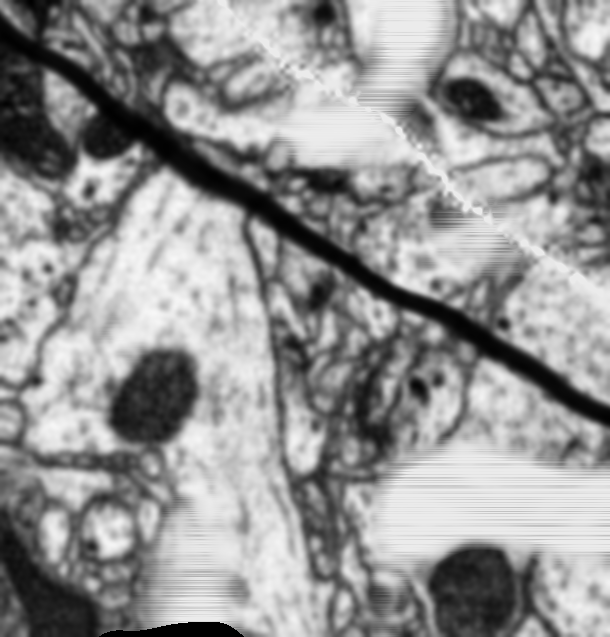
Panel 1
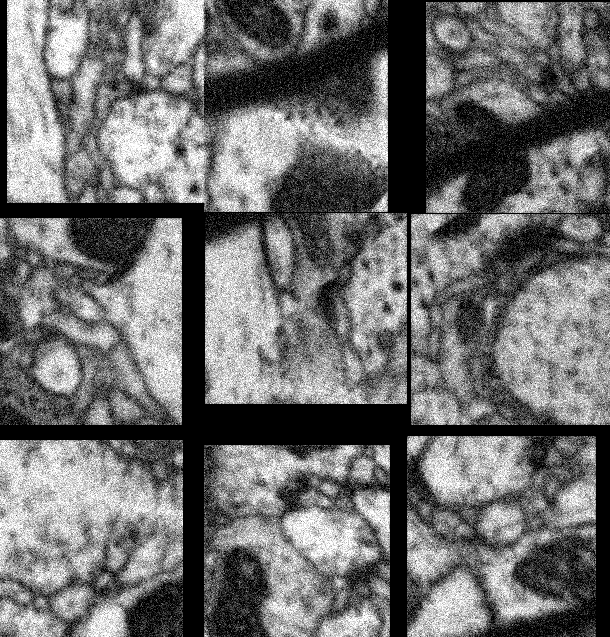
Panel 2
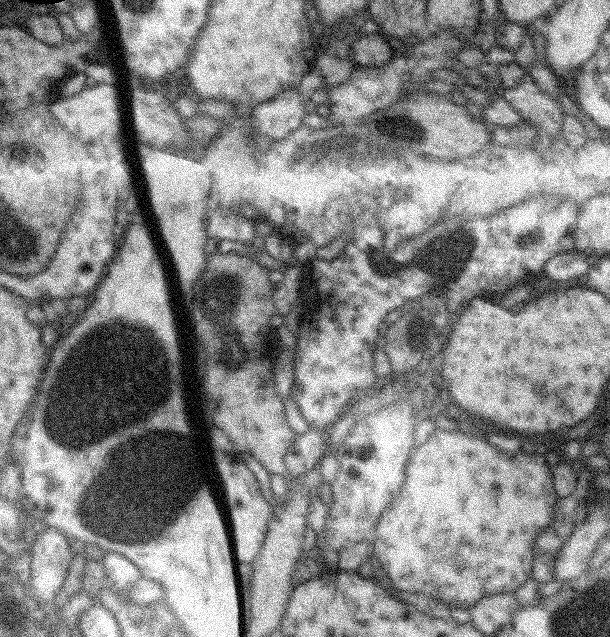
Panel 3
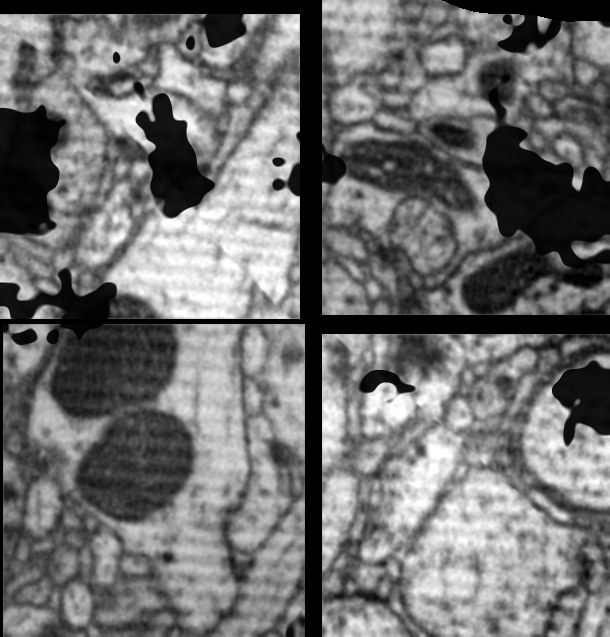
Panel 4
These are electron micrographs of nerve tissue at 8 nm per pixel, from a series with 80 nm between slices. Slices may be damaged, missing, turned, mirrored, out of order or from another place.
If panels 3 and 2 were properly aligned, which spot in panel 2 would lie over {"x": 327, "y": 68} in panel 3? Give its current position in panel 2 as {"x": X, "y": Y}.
{"x": 562, "y": 460}

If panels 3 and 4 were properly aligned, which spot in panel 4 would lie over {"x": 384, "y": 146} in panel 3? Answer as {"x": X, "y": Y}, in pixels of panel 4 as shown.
{"x": 445, "y": 152}

